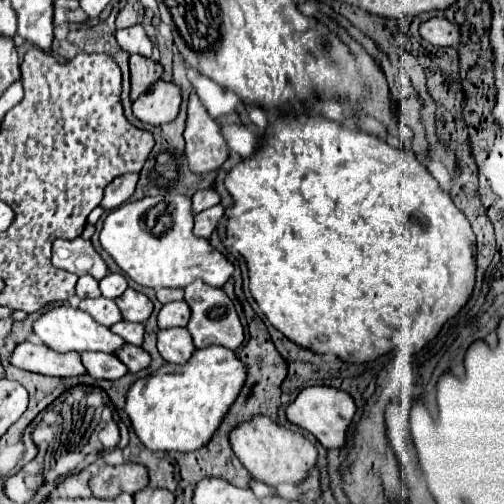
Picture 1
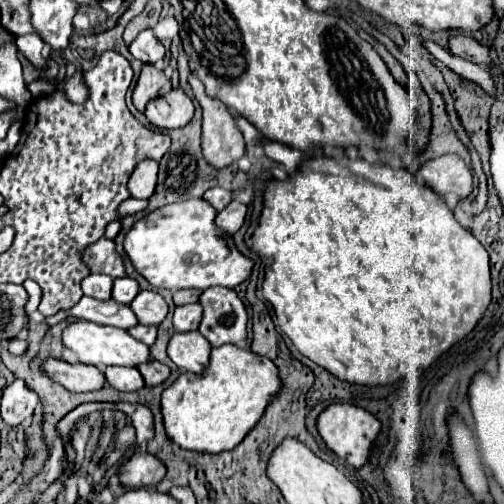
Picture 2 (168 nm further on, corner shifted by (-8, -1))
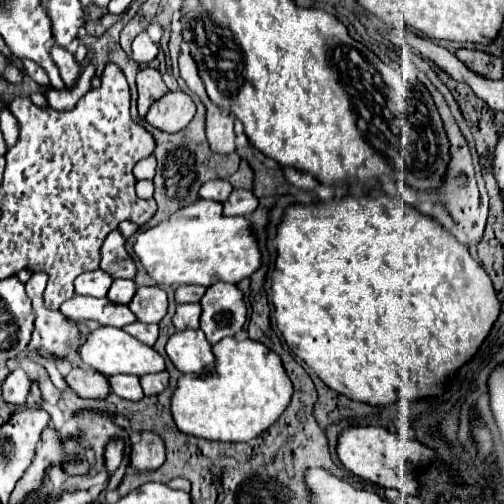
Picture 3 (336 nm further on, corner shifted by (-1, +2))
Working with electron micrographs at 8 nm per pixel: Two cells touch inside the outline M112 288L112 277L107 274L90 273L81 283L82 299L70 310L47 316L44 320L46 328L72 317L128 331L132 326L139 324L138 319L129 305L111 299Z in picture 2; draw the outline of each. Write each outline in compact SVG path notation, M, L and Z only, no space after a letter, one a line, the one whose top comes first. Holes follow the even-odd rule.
M90 273L83 278L81 289L84 296L105 301L112 297L113 278L107 274Z
M82 295L82 299L72 309L47 316L44 320L45 326L52 327L52 324L58 324L67 317L122 328L126 331L139 324L129 305L120 304L113 299L100 301Z

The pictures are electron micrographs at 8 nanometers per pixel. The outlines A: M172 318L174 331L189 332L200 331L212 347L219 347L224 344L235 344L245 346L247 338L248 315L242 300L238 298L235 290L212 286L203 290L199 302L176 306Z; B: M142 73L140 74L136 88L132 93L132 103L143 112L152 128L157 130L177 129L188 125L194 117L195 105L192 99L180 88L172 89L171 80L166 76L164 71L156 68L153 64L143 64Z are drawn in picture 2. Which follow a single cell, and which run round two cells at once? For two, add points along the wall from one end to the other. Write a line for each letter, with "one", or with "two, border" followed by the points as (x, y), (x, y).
A: two, border (199, 302), (202, 313), (197, 327), (198, 330)
B: two, border (171, 89), (149, 100), (145, 105), (143, 113)

